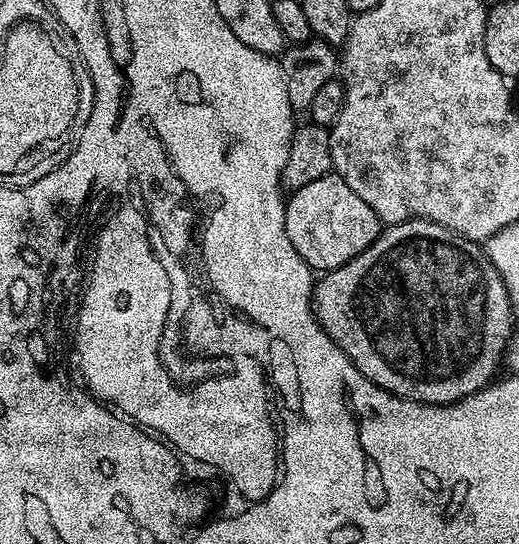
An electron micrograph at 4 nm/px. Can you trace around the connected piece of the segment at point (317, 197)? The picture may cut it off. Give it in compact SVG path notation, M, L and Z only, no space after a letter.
M333 172L320 176L320 180L312 180L312 184L304 184L304 188L286 198L286 227L292 248L300 252L315 272L329 272L348 264L348 260L368 249L380 233L376 212Z

